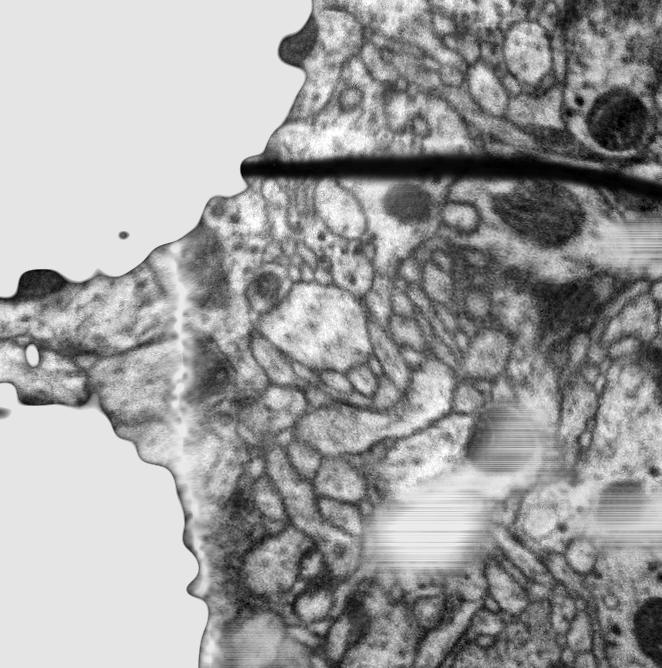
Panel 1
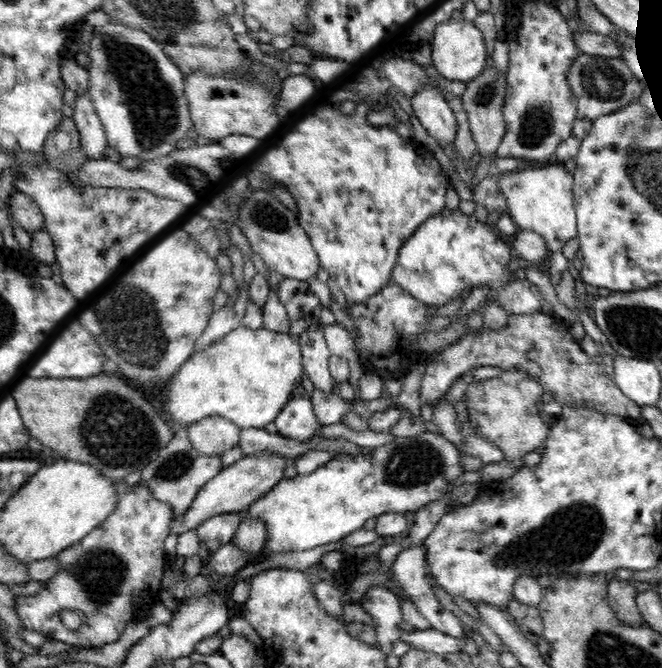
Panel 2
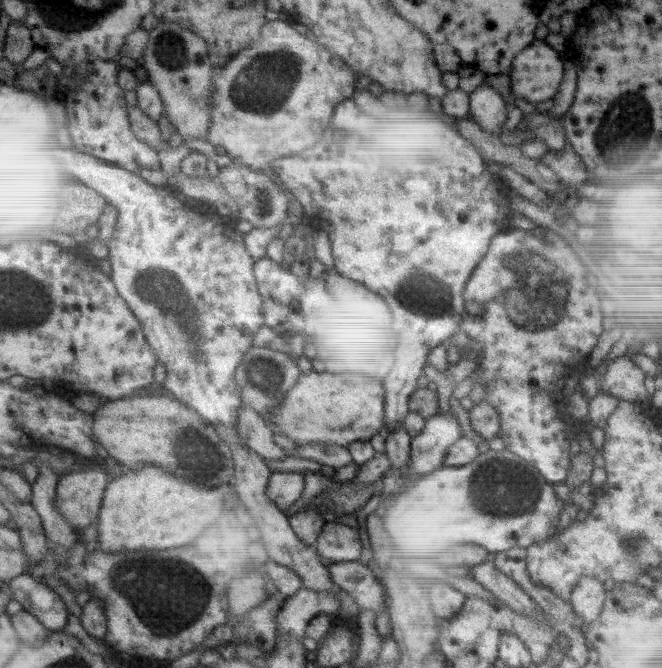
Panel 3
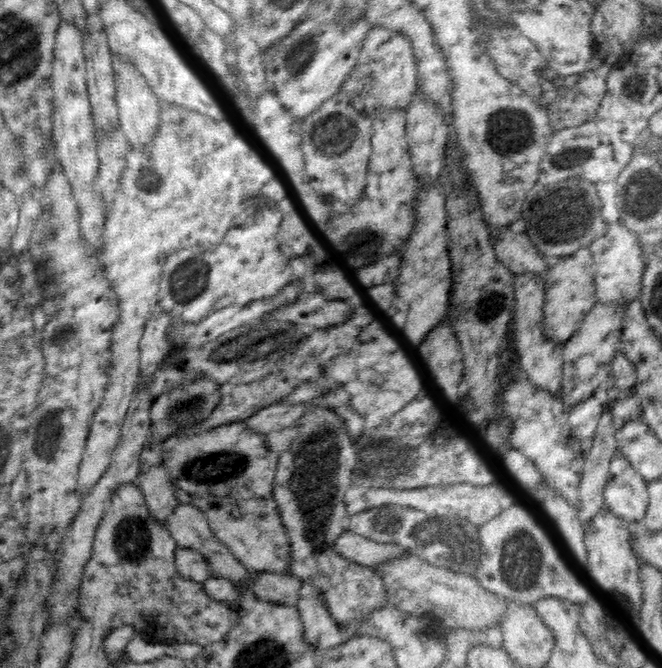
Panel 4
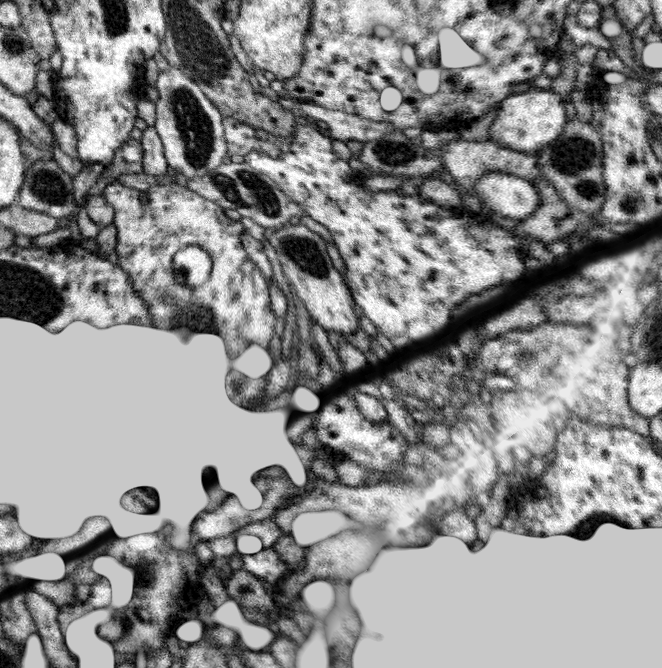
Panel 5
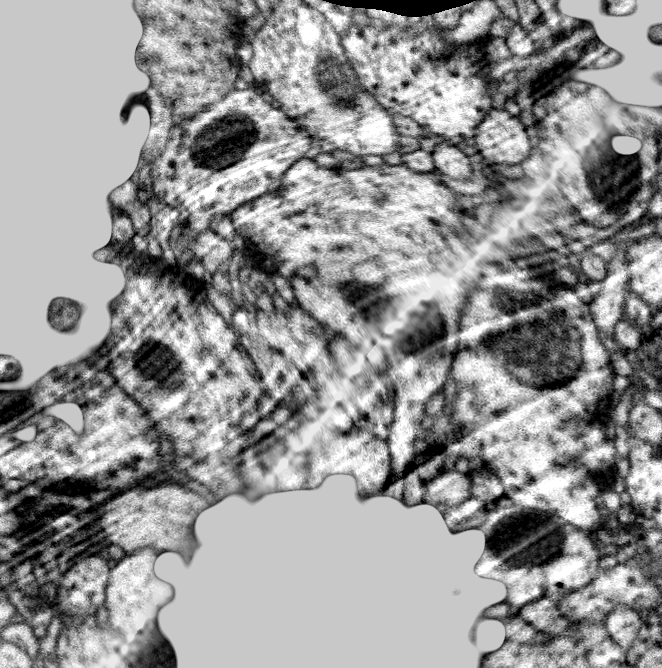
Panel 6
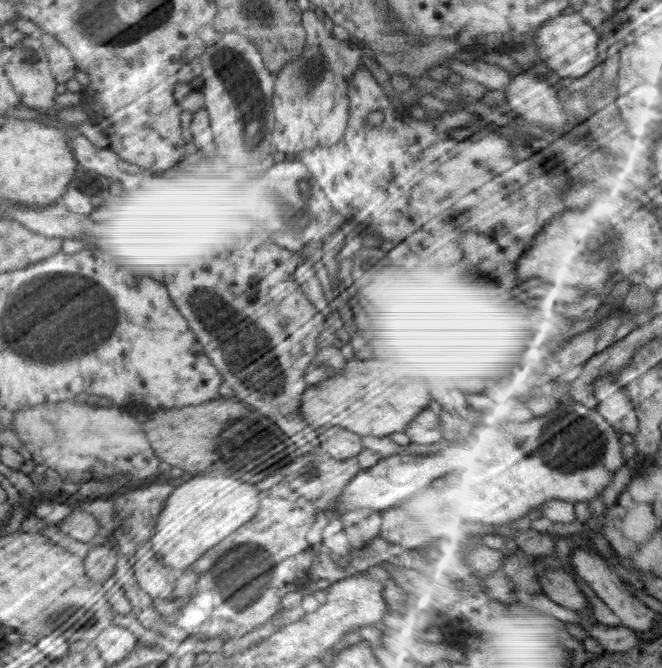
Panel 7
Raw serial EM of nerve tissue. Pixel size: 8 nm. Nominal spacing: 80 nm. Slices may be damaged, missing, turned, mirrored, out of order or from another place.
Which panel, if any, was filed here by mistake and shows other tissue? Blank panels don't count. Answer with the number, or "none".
4

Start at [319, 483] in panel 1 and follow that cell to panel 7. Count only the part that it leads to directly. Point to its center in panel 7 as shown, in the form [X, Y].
[400, 528]

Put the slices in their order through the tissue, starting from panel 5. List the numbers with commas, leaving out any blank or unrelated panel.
5, 2, 7, 1, 3, 6

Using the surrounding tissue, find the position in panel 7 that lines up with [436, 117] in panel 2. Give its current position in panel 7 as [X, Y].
[547, 119]

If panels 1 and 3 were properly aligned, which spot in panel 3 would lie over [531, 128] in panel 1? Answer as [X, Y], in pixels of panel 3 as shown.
[534, 151]

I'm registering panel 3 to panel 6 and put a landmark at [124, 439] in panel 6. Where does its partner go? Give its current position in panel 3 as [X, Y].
[122, 347]

